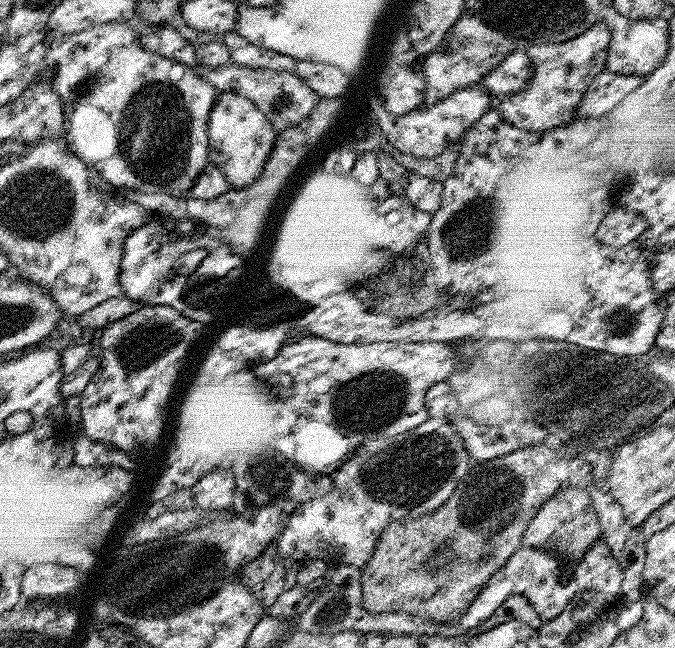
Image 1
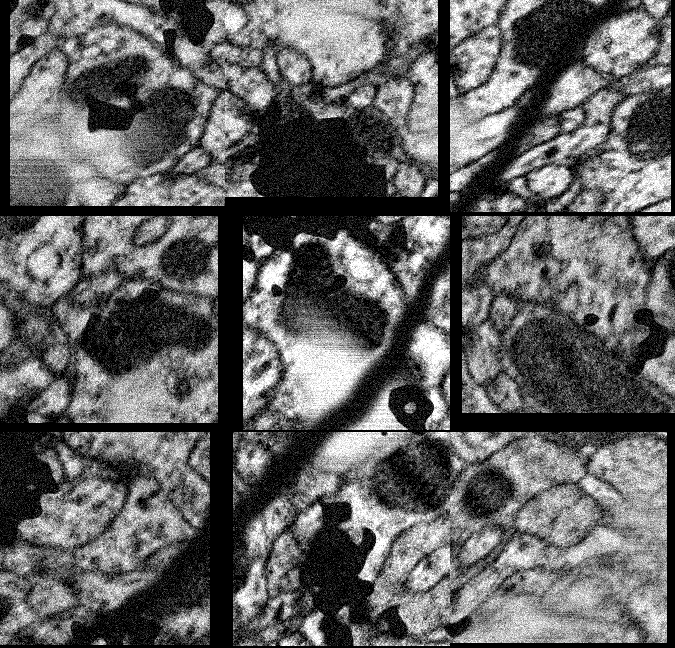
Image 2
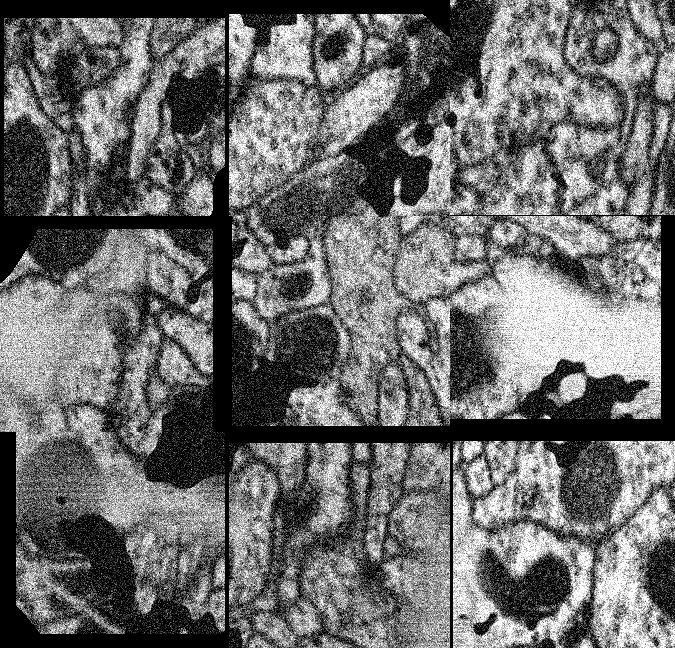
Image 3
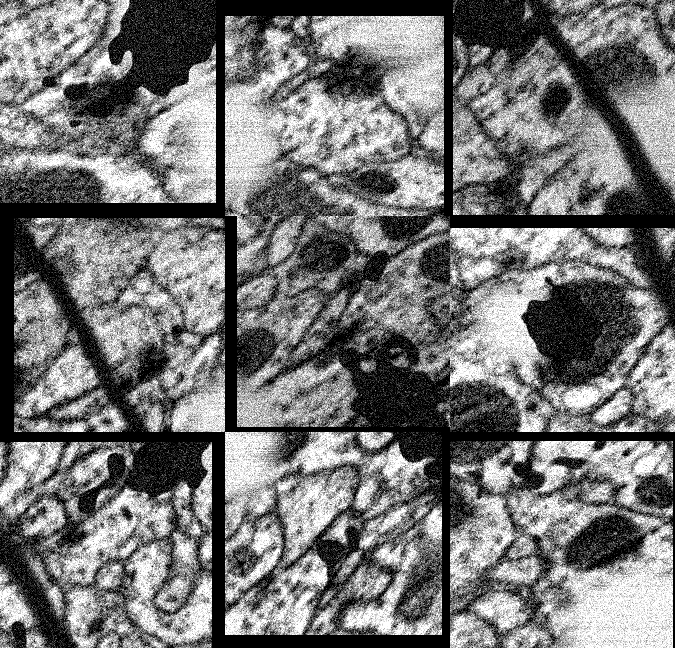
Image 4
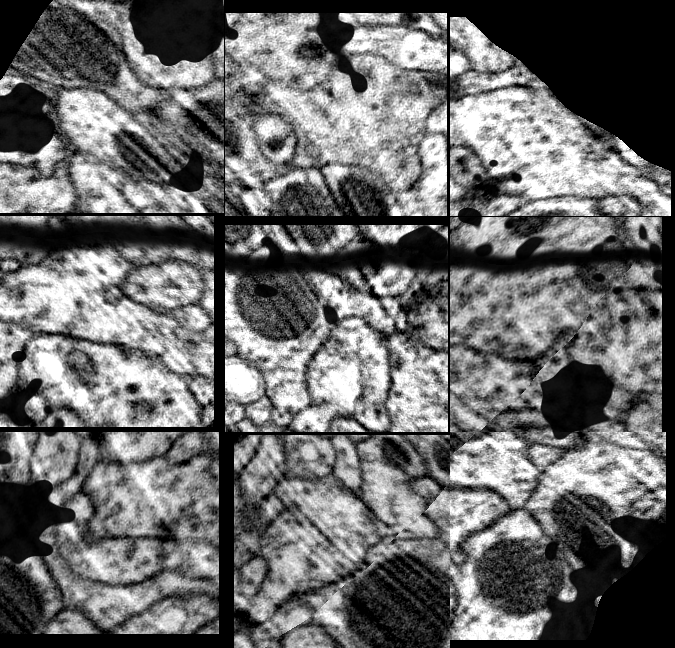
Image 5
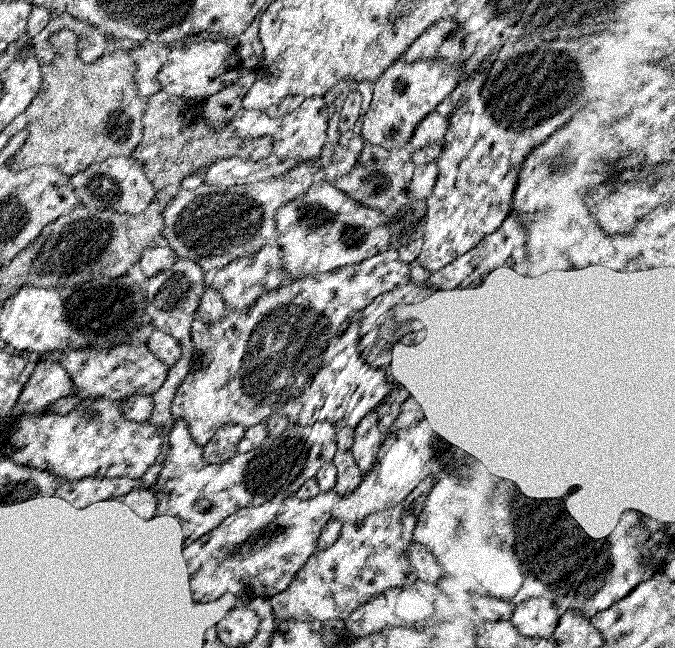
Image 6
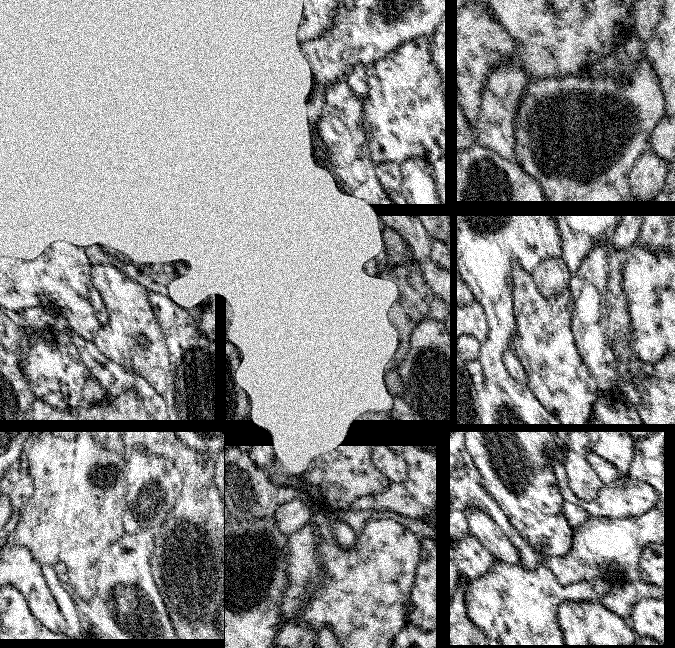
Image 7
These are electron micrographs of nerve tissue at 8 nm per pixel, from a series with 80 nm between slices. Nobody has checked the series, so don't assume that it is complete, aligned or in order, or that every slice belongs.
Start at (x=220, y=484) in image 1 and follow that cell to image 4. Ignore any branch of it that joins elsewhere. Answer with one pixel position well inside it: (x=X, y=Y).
(x=256, y=292)

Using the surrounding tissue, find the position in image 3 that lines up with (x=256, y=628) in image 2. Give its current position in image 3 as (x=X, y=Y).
(x=86, y=166)

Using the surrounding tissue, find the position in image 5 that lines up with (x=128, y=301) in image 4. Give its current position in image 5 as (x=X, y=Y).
(x=247, y=68)

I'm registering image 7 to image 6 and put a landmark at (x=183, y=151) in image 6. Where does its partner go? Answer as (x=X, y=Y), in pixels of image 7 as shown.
(x=131, y=410)

